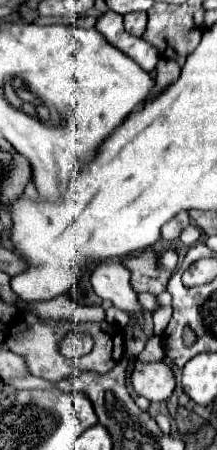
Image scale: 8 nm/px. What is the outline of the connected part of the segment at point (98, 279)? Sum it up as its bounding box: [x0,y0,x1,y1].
[91,260,141,318]

